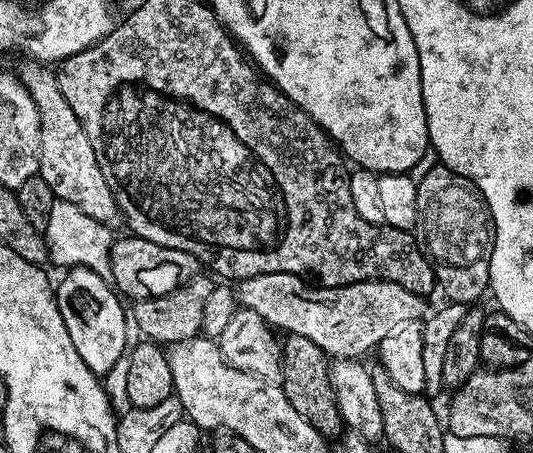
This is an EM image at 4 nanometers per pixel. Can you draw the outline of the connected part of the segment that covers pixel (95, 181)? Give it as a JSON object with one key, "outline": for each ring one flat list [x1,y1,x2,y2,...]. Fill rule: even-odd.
{"outline":[[30,59,25,63,27,65,20,69,20,76,36,103,36,111,40,111,40,163,36,167,37,176,48,183,48,187,52,187,57,200,74,204,104,226,116,226,120,213,114,192,110,189,108,179,104,179,92,139,88,139,82,130,80,119,76,119,76,111,68,107,64,91,60,91,57,72,41,61]]}

